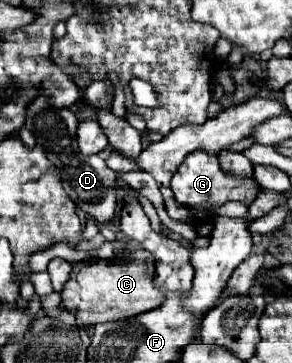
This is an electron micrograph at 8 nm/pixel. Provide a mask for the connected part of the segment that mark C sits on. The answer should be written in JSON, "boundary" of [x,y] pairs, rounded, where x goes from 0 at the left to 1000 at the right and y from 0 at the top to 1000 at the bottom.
{"boundary":[[[298,713],[284,725],[257,725],[243,769],[209,802],[209,824],[216,840],[257,862],[264,890],[284,901],[353,884],[428,884],[558,835],[565,813],[531,791],[524,758],[531,719],[503,725],[490,713]]]}

